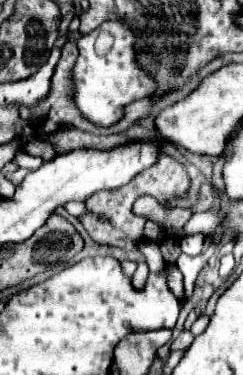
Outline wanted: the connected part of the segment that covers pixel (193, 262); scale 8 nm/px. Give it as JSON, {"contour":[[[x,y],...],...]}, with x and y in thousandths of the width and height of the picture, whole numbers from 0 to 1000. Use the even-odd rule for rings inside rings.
{"contour":[[[864,659],[852,669],[835,669],[807,685],[782,685],[749,675],[724,696],[733,717],[753,731],[761,795],[741,803],[741,816],[753,819],[798,776],[802,749],[815,728],[852,704],[856,693],[881,675],[881,661]]]}

